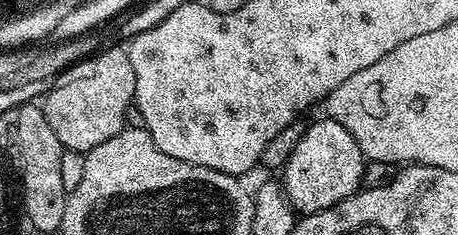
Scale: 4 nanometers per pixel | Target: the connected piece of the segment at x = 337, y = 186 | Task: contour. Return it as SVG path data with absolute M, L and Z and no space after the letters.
M320 117L316 123L304 126L297 149L293 149L281 169L283 194L300 216L324 211L360 190L364 162L361 149L349 131L337 125L337 121Z

